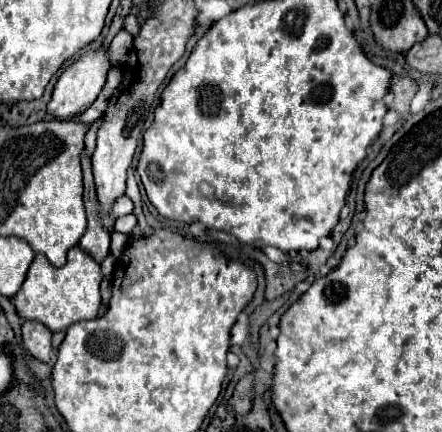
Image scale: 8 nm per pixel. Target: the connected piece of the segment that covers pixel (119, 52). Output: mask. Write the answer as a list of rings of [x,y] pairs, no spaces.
[[[122,28],[109,45],[108,56],[113,66],[125,64],[133,48],[133,37]]]

